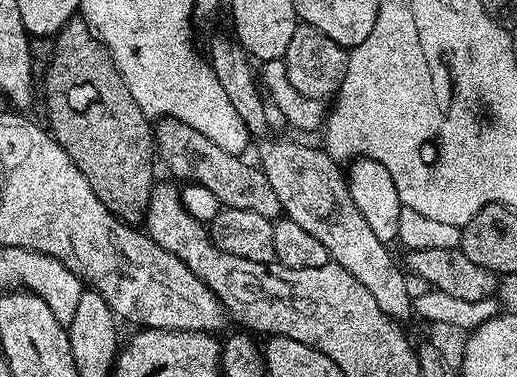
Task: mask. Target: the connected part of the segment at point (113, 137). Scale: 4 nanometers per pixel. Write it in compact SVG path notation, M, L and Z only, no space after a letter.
M78 16L71 18L70 22L64 24L62 31L53 35L52 43L53 42L54 51L50 54L50 67L46 70L46 106L50 109L50 123L48 123L48 129L50 133L54 135L54 139L64 148L64 152L68 152L72 164L76 164L76 168L80 168L84 180L88 180L92 192L96 192L100 204L104 204L104 208L108 208L108 212L112 212L121 222L127 224L141 223L146 217L146 209L150 203L150 194L154 191L156 185L156 179L154 179L156 147L154 145L154 131L152 129L151 119L132 100L132 92L128 92L128 84L124 84L124 80L120 76L120 72L116 68L112 56L106 51L106 46L101 38L90 29L90 25L85 20Z

